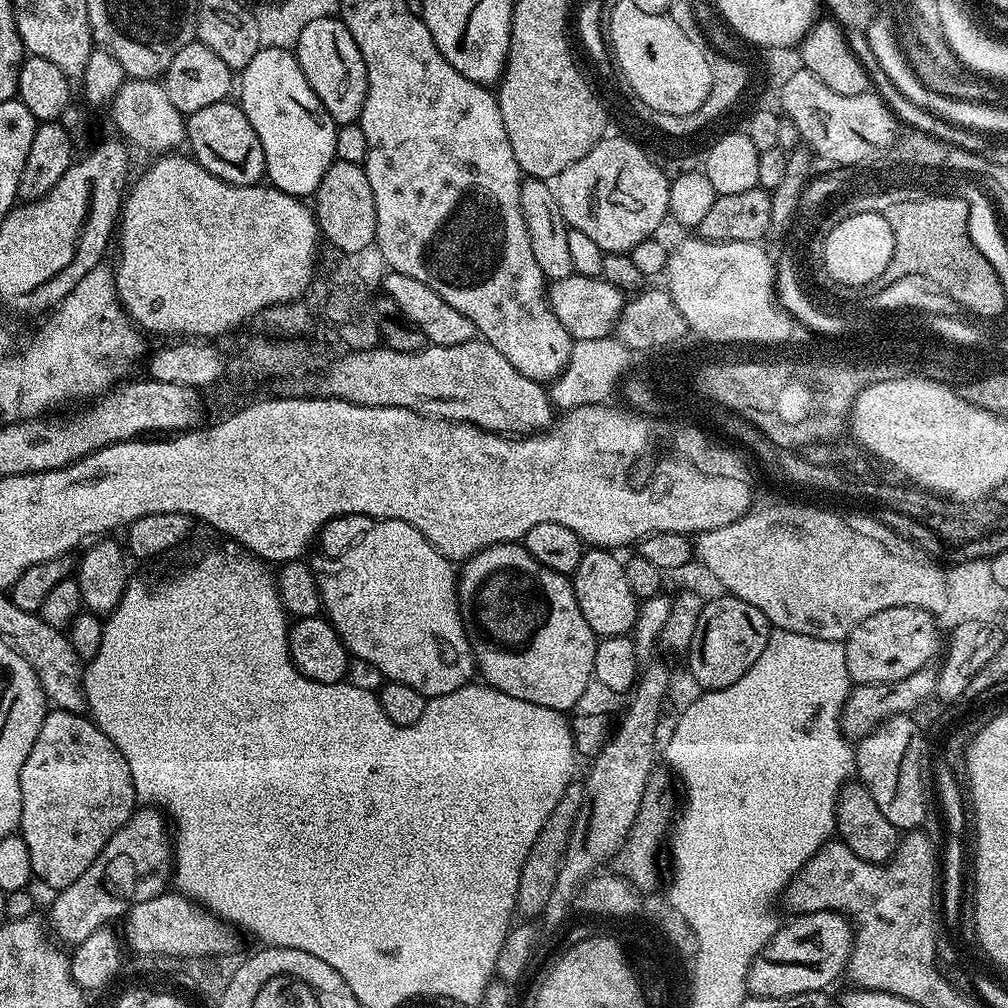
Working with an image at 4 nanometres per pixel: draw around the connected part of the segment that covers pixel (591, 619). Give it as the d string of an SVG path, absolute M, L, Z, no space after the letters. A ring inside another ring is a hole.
M595 546L589 547L582 562L578 562L578 570L570 577L582 618L586 618L590 630L600 638L622 636L631 633L636 626L638 601L630 590L630 582L626 582L621 557L616 556L619 555Z

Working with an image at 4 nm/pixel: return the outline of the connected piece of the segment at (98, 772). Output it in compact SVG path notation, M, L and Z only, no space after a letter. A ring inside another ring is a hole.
M52 710L44 717L42 730L38 730L38 738L34 738L34 746L22 766L20 785L22 786L22 814L18 834L26 842L26 850L30 850L33 877L37 881L41 880L42 883L49 884L52 890L70 886L70 882L78 882L78 878L82 878L82 874L90 870L90 862L94 862L94 858L102 854L106 842L110 842L112 835L131 818L138 807L134 782L130 778L130 766L126 766L126 758L122 758L122 750L118 750L118 746L114 746L114 742L110 742L110 738L106 738L106 734L102 734L102 730L92 723L87 715L78 712Z

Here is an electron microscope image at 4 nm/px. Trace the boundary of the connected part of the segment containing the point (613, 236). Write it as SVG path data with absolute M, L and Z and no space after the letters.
M635 139L627 143L620 140L612 140L611 143L601 144L588 156L586 160L577 160L562 174L558 174L552 184L554 202L558 202L558 210L562 214L564 223L573 232L586 234L605 254L614 252L631 253L632 249L638 247L644 241L651 241L660 223L668 216L668 185L670 181L664 176L659 163L652 160L637 145Z

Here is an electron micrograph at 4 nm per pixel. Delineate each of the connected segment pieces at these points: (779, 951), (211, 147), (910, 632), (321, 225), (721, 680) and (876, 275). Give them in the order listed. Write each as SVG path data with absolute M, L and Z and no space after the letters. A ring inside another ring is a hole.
M805 912L791 917L789 924L781 923L772 935L768 945L761 950L759 956L752 959L748 967L746 988L753 997L762 1000L784 1000L788 996L797 996L807 992L822 992L831 989L831 984L839 976L845 975L848 959L852 953L854 929L847 916L833 912Z
M219 100L191 113L186 120L186 144L192 147L191 155L197 164L227 184L256 186L265 179L262 142L258 142L258 134L254 134L254 126L250 126L250 118L246 118L239 103Z
M891 608L870 614L870 618L863 620L850 633L844 644L848 677L856 684L898 682L919 668L929 667L942 648L942 636L940 640L936 620L933 613L921 608Z
M335 159L326 170L322 182L314 197L314 215L319 235L329 240L332 248L337 248L349 254L364 252L376 242L376 207L374 206L374 190L370 190L370 182L366 178L363 167L359 164L342 162Z
M731 594L720 595L724 596L705 603L692 642L686 649L688 668L704 690L734 686L734 682L738 682L738 678L758 662L774 631L758 606L750 606L750 602L742 602L742 598Z
M877 213L854 214L837 219L834 230L830 230L822 245L824 258L828 262L826 272L844 281L847 286L879 281L890 258L894 254L894 234L890 222Z

